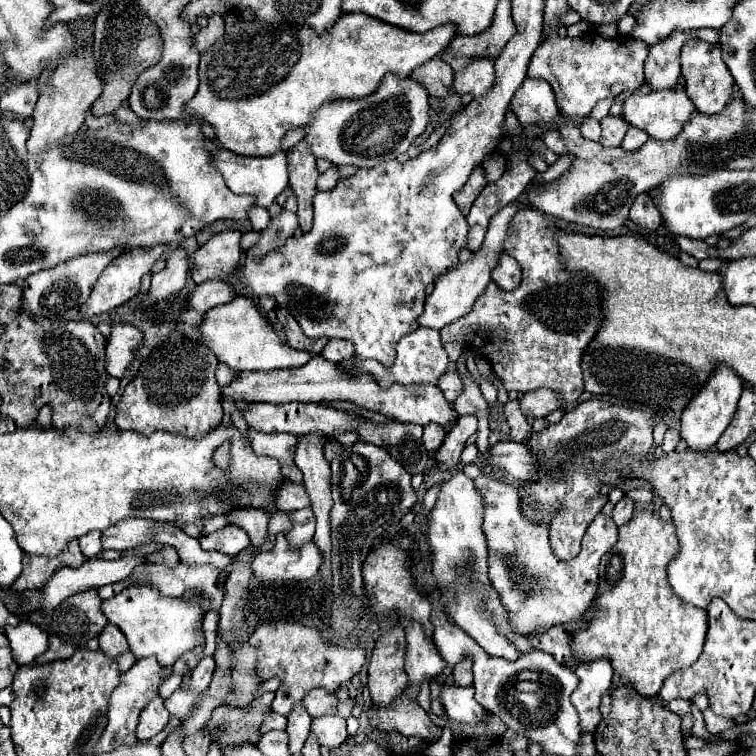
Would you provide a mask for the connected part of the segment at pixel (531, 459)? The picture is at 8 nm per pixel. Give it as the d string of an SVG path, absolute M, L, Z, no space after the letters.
M498 441L488 449L488 455L492 465L510 473L520 483L532 481L540 463L524 443L514 441Z

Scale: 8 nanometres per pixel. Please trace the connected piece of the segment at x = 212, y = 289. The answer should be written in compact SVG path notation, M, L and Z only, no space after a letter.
M204 281L204 283L196 285L194 293L190 295L190 305L196 311L206 313L208 309L224 305L232 299L234 299L234 291L224 281Z

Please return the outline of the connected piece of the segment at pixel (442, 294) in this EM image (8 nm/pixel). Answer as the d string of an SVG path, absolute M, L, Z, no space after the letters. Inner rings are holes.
M518 201L516 203L510 203L508 207L500 209L492 219L490 219L490 227L488 227L488 233L486 233L486 239L480 247L480 251L476 251L472 255L472 259L468 263L460 263L456 269L448 269L444 275L440 275L434 283L434 291L432 295L426 297L426 303L424 303L424 313L418 317L418 323L422 327L430 327L430 329L442 329L444 325L460 319L462 315L466 315L474 301L478 299L478 295L484 291L484 287L490 283L490 271L492 267L496 267L498 263L498 257L500 253L504 251L502 249L502 243L504 243L504 237L508 237L508 227L510 227L510 221L512 217L516 215L518 211Z

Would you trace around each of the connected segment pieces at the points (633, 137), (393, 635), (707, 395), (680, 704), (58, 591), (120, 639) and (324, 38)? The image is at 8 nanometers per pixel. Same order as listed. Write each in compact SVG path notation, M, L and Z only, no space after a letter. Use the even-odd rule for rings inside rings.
M630 127L628 133L626 133L626 137L624 137L624 141L622 141L622 147L626 151L636 151L638 147L642 147L646 143L646 139L648 139L646 131L642 131L638 127Z
M394 623L376 641L368 663L368 691L376 707L388 707L408 687L408 675L404 671L406 635L404 629Z
M716 367L716 371L712 373L712 379L708 379L708 383L700 389L700 393L688 403L688 407L682 413L680 435L688 443L688 449L710 451L716 445L716 441L720 439L720 435L728 427L728 423L732 421L732 415L736 411L742 389L744 389L742 381L732 369Z
M658 696L651 697L652 701L660 703L663 707L668 707L668 709L674 711L678 717L684 717L684 715L690 711L690 707L692 707L690 701L672 701L672 703L664 703L664 701L658 698Z
M134 555L134 557L122 557L118 561L86 559L76 569L60 567L60 571L56 571L56 575L46 583L46 587L40 589L44 595L42 609L52 611L70 595L82 593L86 589L96 589L108 583L124 581L126 577L130 577L132 569L140 563L146 563L146 559L142 555Z
M108 623L108 625L104 627L104 631L100 633L98 641L100 641L100 649L102 649L108 657L112 657L112 659L118 657L118 655L122 655L122 653L126 653L126 651L130 649L124 633L122 633L116 625L112 625L112 623Z
M240 11L226 25L224 37L200 57L200 87L188 103L188 109L214 127L224 149L246 157L274 155L282 151L280 145L286 131L298 125L308 125L314 111L322 103L368 97L376 91L386 73L410 75L418 65L436 57L450 43L456 31L458 27L448 23L426 33L412 33L392 27L390 23L380 23L380 19L372 19L364 13L346 13L338 17L330 31L316 37L316 33L308 27L266 25L256 21L250 11Z

